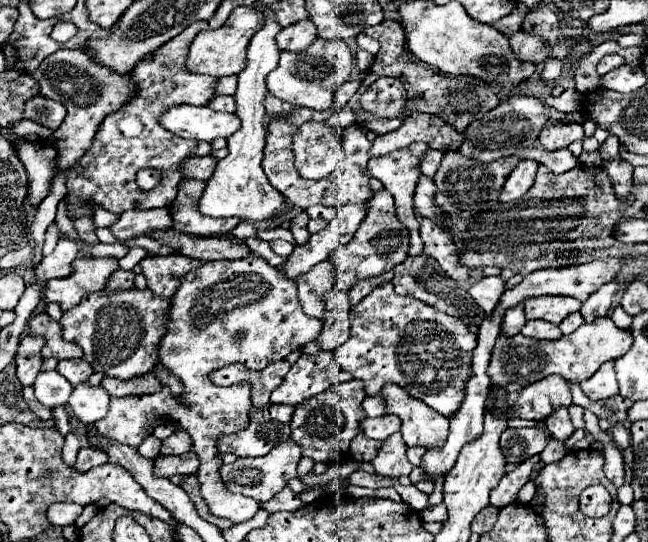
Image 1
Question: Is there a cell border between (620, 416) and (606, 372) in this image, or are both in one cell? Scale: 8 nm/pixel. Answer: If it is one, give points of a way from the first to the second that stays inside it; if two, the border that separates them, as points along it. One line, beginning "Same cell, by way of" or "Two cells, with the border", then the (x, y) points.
Two cells, with the border (579, 383), (583, 394), (589, 400), (601, 401), (620, 394)

